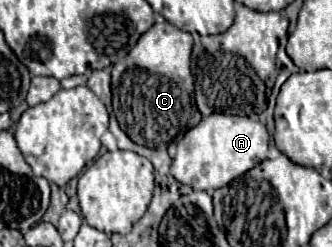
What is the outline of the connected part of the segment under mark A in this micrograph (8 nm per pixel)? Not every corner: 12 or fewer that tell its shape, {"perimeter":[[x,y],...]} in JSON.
{"perimeter":[[210,115],[178,143],[172,175],[220,189],[268,157],[248,116]]}

